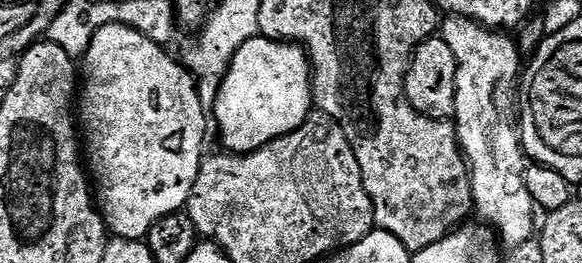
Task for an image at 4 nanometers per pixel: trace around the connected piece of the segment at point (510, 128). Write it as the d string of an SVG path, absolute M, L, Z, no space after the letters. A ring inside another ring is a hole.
M451 16L451 17L448 17L448 19L449 19L449 20L448 20L448 22L447 22L447 19L446 19L446 21L444 21L444 22L443 22L443 23L442 23L442 26L441 26L441 37L443 37L443 38L444 38L444 39L445 39L445 40L446 40L446 41L447 41L447 43L448 43L448 44L450 44L450 45L451 45L451 47L452 47L452 48L453 48L453 52L454 52L454 53L455 53L455 58L456 58L456 59L457 59L457 60L458 60L458 62L459 62L459 75L458 75L458 76L457 76L457 84L458 84L458 85L459 85L459 95L458 95L458 97L457 97L457 98L456 98L456 102L455 102L455 112L454 112L454 117L455 117L455 118L456 118L456 119L458 119L458 118L459 118L459 122L458 122L458 121L457 121L457 133L458 133L458 136L459 136L459 140L460 140L460 142L462 142L462 143L463 143L463 152L464 152L464 155L465 155L465 157L466 157L466 159L467 159L467 164L468 164L468 167L469 167L469 169L470 169L470 172L471 172L471 187L472 187L472 188L473 188L473 192L474 192L474 193L475 193L475 205L474 205L474 209L475 209L475 210L476 210L476 211L477 211L477 214L480 214L480 216L481 216L481 217L483 217L483 218L484 218L484 219L483 219L483 218L480 218L480 219L482 219L482 221L483 221L483 222L484 222L484 223L487 223L487 224L492 224L492 223L491 223L491 222L493 222L493 223L494 223L494 224L495 224L495 226L496 226L496 227L495 227L495 226L494 226L494 229L495 229L495 230L496 230L496 231L497 231L497 234L498 234L498 230L497 230L497 229L499 229L499 234L500 234L500 235L499 235L499 234L498 234L498 237L499 237L499 238L500 238L500 239L501 239L501 242L502 242L502 238L501 238L501 237L503 237L503 242L504 242L504 244L505 244L505 245L507 245L507 246L523 246L523 245L525 245L525 244L526 244L526 242L527 242L527 241L529 241L529 240L530 240L530 238L531 238L531 233L533 233L533 232L534 232L534 230L535 230L535 212L536 212L536 213L537 213L537 205L536 205L536 203L535 203L535 200L534 200L534 198L533 198L533 196L531 196L531 195L530 195L530 192L529 192L529 191L527 191L527 180L526 180L526 177L525 177L525 155L524 155L524 152L523 152L523 144L522 144L522 141L521 141L521 130L520 130L520 127L519 127L519 126L518 126L518 125L517 125L517 106L516 106L516 110L515 110L515 89L517 89L517 88L518 88L518 89L520 89L520 86L521 86L521 67L520 67L520 68L519 68L519 54L520 54L520 55L521 55L521 50L520 50L520 47L519 47L519 46L518 46L518 45L517 45L517 42L516 42L516 39L515 39L515 38L514 38L514 40L513 40L513 39L511 39L511 38L510 38L510 36L509 36L509 35L507 35L507 34L510 34L510 33L507 33L507 32L496 32L496 31L495 31L495 30L494 30L494 29L491 29L491 28L488 28L488 27L485 27L485 26L481 26L481 25L479 25L479 23L477 23L477 22L475 22L475 21L473 21L473 19L471 19L471 18L460 18L460 17L458 17L458 16Z

